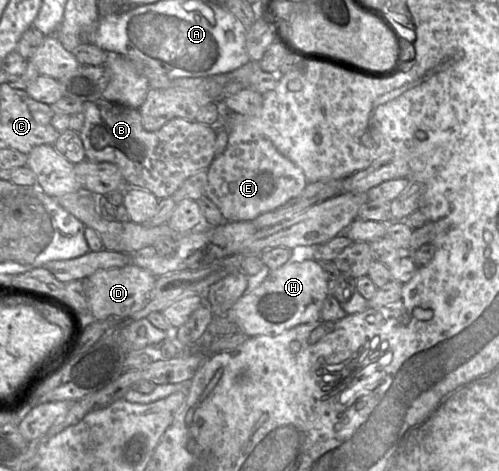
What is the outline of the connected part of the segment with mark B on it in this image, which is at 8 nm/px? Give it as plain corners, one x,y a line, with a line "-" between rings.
104,98
83,102
84,123
78,132
84,146
86,159
90,162
115,164
129,187
140,187
153,193
159,200
172,197
185,180
201,170
207,170
215,159
217,130
214,126
183,118
174,118
159,130
149,132
142,125
138,109
110,102

